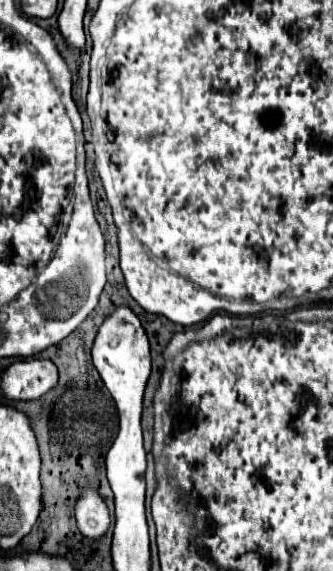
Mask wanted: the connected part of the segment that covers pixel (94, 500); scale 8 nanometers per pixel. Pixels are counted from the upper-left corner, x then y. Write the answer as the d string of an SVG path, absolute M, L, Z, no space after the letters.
M91 488L81 490L81 498L77 500L77 506L75 506L75 516L77 516L77 526L81 534L91 540L99 540L109 530L109 524L111 524L109 510L103 498Z

